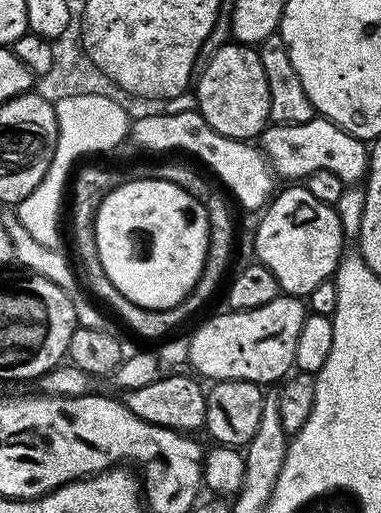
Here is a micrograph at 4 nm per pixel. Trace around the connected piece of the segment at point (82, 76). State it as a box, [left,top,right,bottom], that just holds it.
[36,33,156,121]

